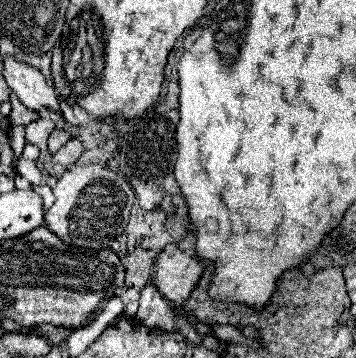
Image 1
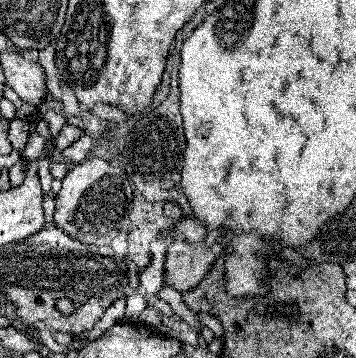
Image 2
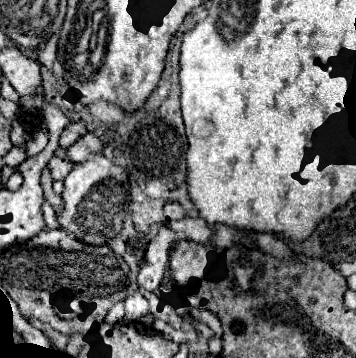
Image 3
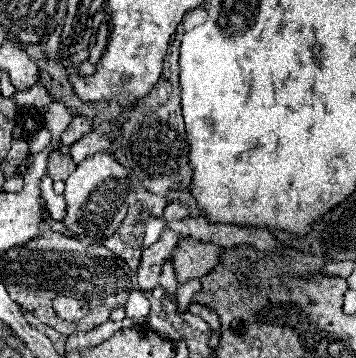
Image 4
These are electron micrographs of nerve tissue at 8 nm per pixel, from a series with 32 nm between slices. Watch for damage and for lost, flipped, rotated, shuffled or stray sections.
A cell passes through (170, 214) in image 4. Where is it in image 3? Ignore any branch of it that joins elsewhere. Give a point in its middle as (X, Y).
(173, 211)

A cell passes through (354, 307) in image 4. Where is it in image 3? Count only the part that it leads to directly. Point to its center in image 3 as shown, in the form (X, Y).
(353, 300)

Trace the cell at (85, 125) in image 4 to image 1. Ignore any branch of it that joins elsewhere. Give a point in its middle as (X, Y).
(58, 139)

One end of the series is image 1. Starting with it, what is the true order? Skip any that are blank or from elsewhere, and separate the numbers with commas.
1, 2, 3, 4

